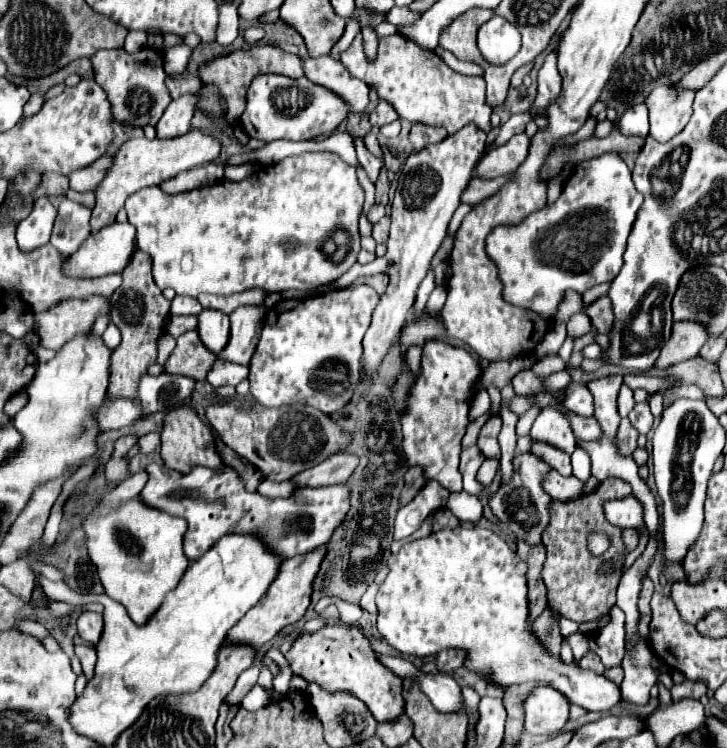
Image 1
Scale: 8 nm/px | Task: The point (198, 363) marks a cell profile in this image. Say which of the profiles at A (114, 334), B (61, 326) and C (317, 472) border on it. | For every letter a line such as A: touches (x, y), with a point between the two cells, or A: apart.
A: apart
B: apart
C: apart

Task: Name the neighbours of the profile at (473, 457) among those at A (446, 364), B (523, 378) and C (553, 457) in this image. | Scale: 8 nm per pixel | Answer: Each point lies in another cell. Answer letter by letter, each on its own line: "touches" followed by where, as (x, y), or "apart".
A: touches (459, 469)
B: apart
C: apart

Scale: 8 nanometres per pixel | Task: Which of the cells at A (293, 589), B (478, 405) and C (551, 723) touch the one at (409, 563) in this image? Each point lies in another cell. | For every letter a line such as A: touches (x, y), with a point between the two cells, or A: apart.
A: apart
B: apart
C: touches (560, 692)

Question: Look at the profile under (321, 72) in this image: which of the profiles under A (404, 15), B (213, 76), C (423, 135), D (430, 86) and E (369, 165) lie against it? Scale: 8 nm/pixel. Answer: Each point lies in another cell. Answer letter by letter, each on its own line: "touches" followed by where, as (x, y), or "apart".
A: apart
B: touches (303, 68)
C: apart
D: touches (353, 74)
E: apart

